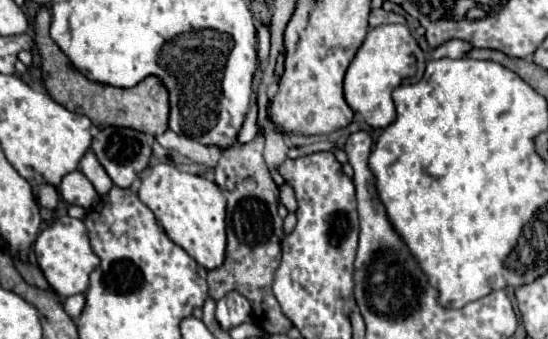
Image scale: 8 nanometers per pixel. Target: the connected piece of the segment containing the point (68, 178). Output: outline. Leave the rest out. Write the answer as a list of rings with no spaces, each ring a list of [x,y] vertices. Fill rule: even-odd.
[[[73,170],[63,176],[59,192],[65,202],[77,204],[83,208],[91,208],[91,206],[95,206],[95,202],[99,202],[99,194],[95,192],[91,182],[79,170]]]

